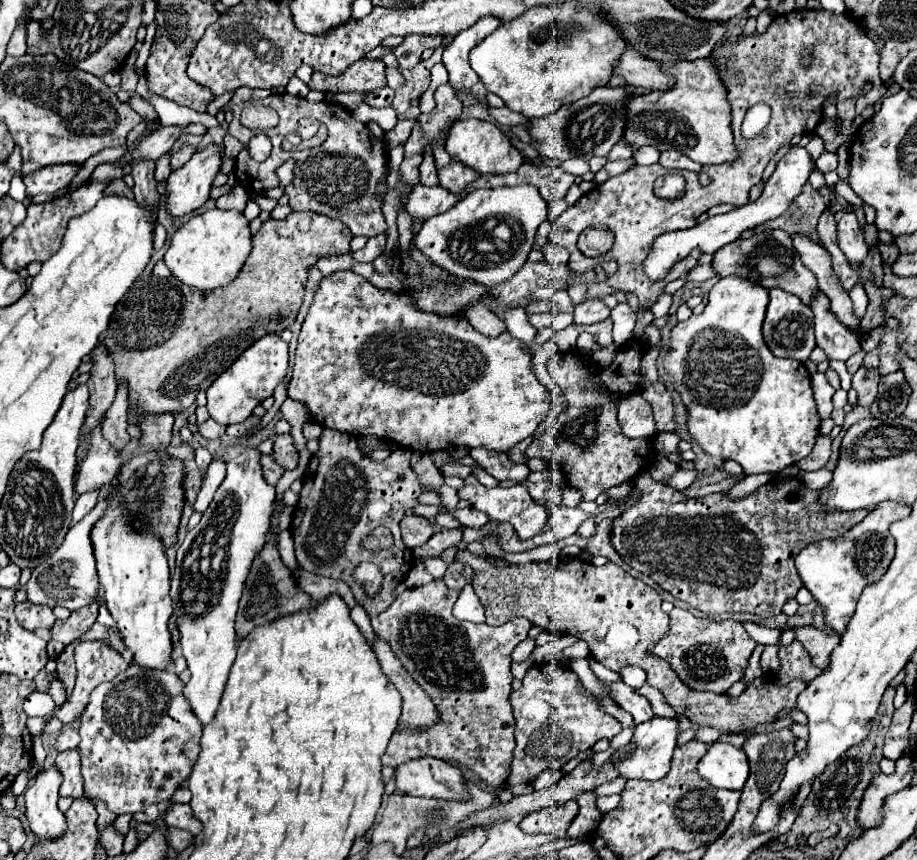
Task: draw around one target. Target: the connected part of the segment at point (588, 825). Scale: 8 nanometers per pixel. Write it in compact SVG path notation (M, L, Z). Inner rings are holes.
M583 792L579 794L577 798L577 804L579 805L579 812L575 816L575 820L571 822L567 830L567 836L569 838L581 838L581 836L591 836L601 822L601 812L597 810L595 806L595 796L593 792Z

